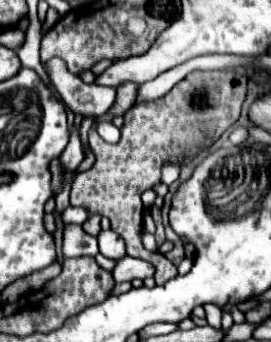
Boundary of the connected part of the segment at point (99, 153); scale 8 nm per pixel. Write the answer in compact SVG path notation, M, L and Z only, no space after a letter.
M191 72L187 78L183 78L177 86L171 88L165 96L149 102L137 102L123 114L123 126L121 126L121 140L117 144L107 144L97 134L95 128L89 130L89 144L95 152L95 164L91 170L81 172L75 176L71 186L71 206L83 206L89 214L107 216L111 220L113 230L125 240L127 254L147 260L155 266L155 282L163 284L177 276L177 268L173 262L169 262L165 256L157 256L143 248L141 234L143 234L143 204L141 194L143 190L155 186L161 182L161 168L165 164L179 164L183 166L187 160L195 158L203 148L209 148L229 126L235 124L235 120L241 114L241 106L247 94L247 76L239 72Z

